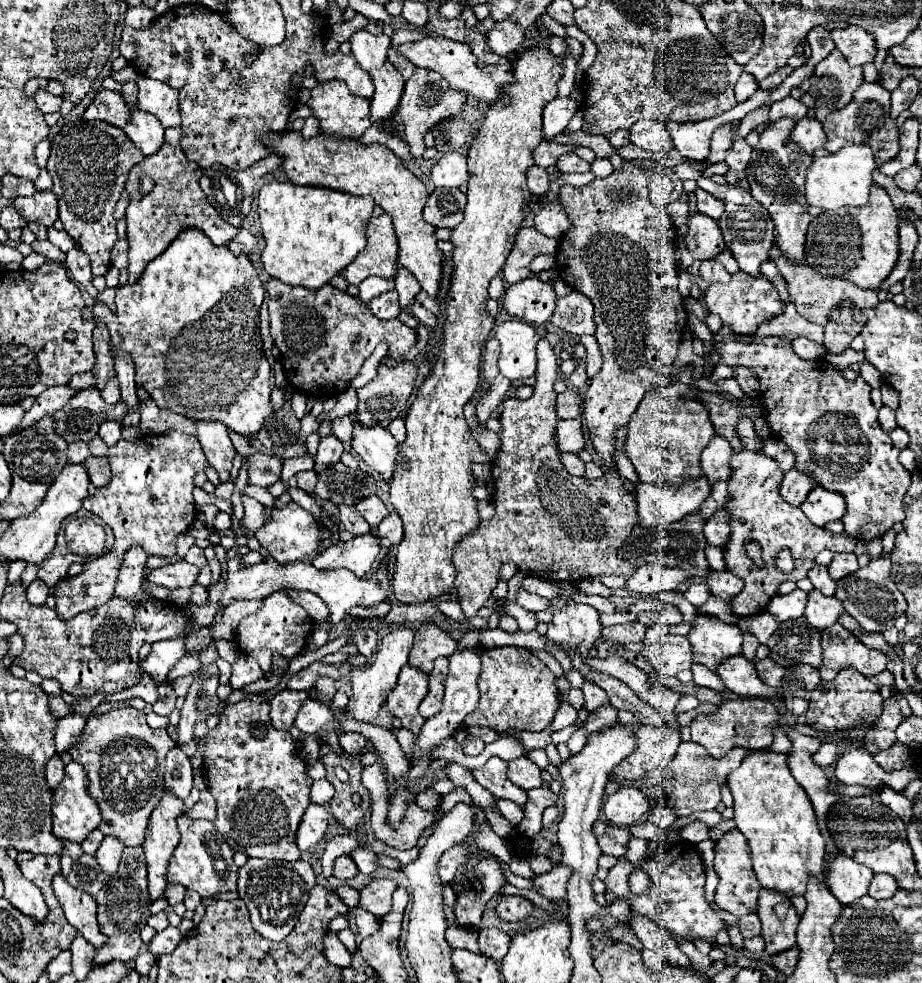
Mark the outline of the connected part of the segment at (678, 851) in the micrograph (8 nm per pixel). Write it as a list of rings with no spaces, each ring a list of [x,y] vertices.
[[[678,842],[670,850],[662,852],[658,858],[650,858],[640,866],[640,870],[646,872],[646,876],[650,878],[650,886],[646,888],[644,894],[630,892],[628,878],[630,878],[632,870],[634,870],[634,866],[628,860],[620,858],[618,864],[610,870],[608,878],[604,880],[608,890],[614,892],[616,898],[626,896],[630,900],[630,906],[636,912],[650,916],[654,922],[664,926],[672,936],[680,936],[680,938],[688,936],[692,940],[696,940],[696,938],[714,940],[718,930],[724,928],[722,918],[710,908],[710,904],[704,898],[706,874],[704,874],[700,854],[696,852],[696,848],[690,846],[690,842]]]

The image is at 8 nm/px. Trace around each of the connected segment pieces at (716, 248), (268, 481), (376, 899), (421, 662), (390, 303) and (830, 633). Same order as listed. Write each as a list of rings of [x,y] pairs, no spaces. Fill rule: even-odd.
[[[698,212],[690,218],[688,234],[684,240],[686,240],[686,248],[692,252],[696,260],[712,260],[726,250],[716,220],[708,216],[700,216]]]
[[[252,454],[248,458],[248,484],[268,488],[280,480],[282,460],[268,454]]]
[[[372,880],[368,886],[360,890],[360,906],[374,914],[376,918],[382,918],[390,908],[394,890],[396,890],[394,880]]]
[[[424,622],[414,636],[408,664],[424,674],[430,674],[434,668],[434,660],[438,656],[452,656],[456,646],[456,640],[452,640],[446,630],[440,630],[434,622]]]
[[[390,290],[390,292],[382,292],[380,296],[372,298],[368,302],[370,310],[382,318],[382,320],[390,320],[390,318],[396,318],[400,314],[400,306],[398,306],[398,292],[396,290]]]
[[[838,622],[820,630],[822,636],[822,680],[832,680],[842,668],[856,668],[864,676],[874,676],[886,670],[886,654],[866,648],[854,634]]]

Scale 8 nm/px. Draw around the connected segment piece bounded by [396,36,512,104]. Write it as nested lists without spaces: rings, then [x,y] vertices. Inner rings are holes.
[[[424,36],[422,40],[400,44],[396,52],[402,54],[404,58],[408,58],[414,66],[422,66],[422,68],[442,74],[456,90],[464,90],[468,96],[472,96],[476,100],[484,100],[488,104],[496,102],[502,96],[500,86],[512,80],[512,56],[502,58],[502,62],[492,68],[478,68],[476,56],[472,56],[468,44],[450,40],[446,36]]]

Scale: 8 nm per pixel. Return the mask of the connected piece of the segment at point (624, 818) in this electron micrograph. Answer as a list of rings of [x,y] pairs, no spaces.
[[[624,786],[604,802],[606,818],[616,826],[634,826],[650,810],[648,798],[636,786]]]

